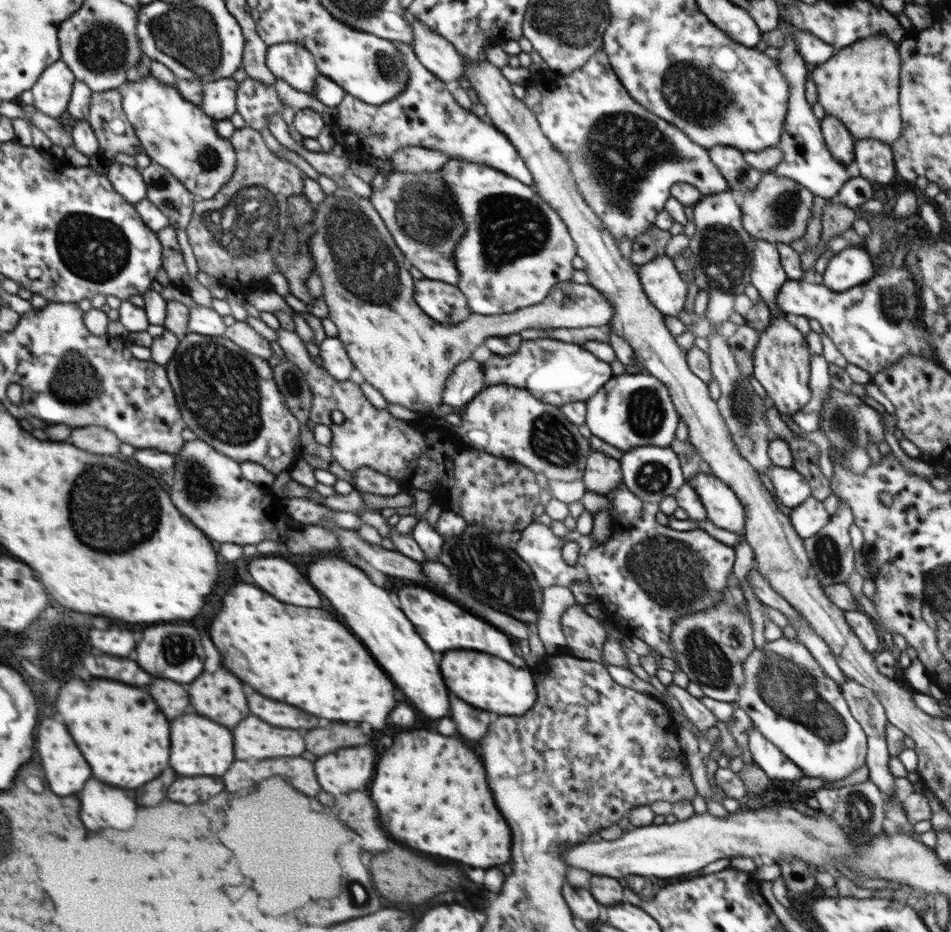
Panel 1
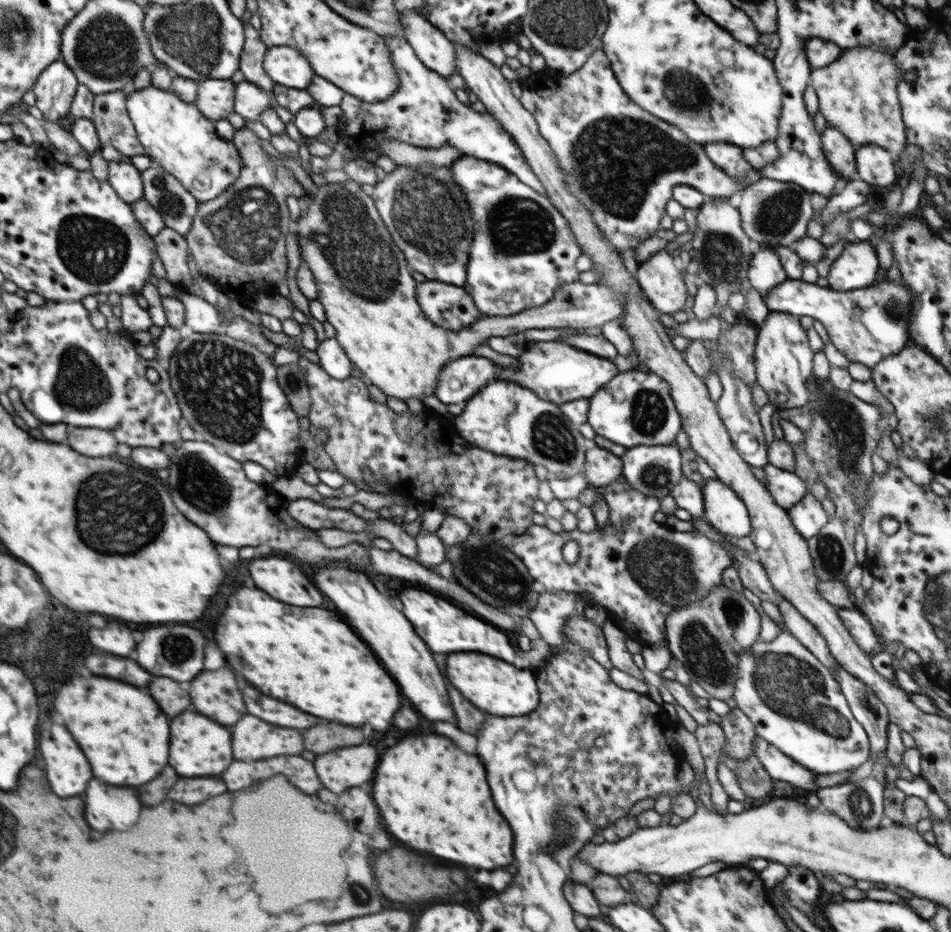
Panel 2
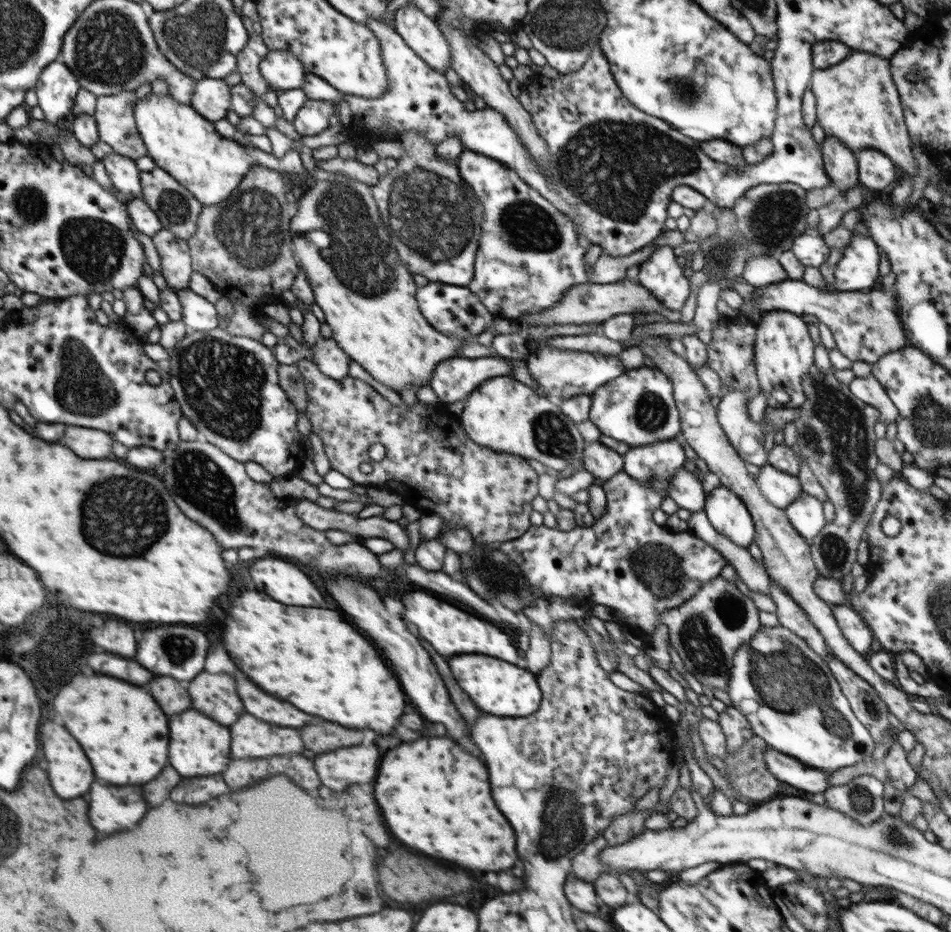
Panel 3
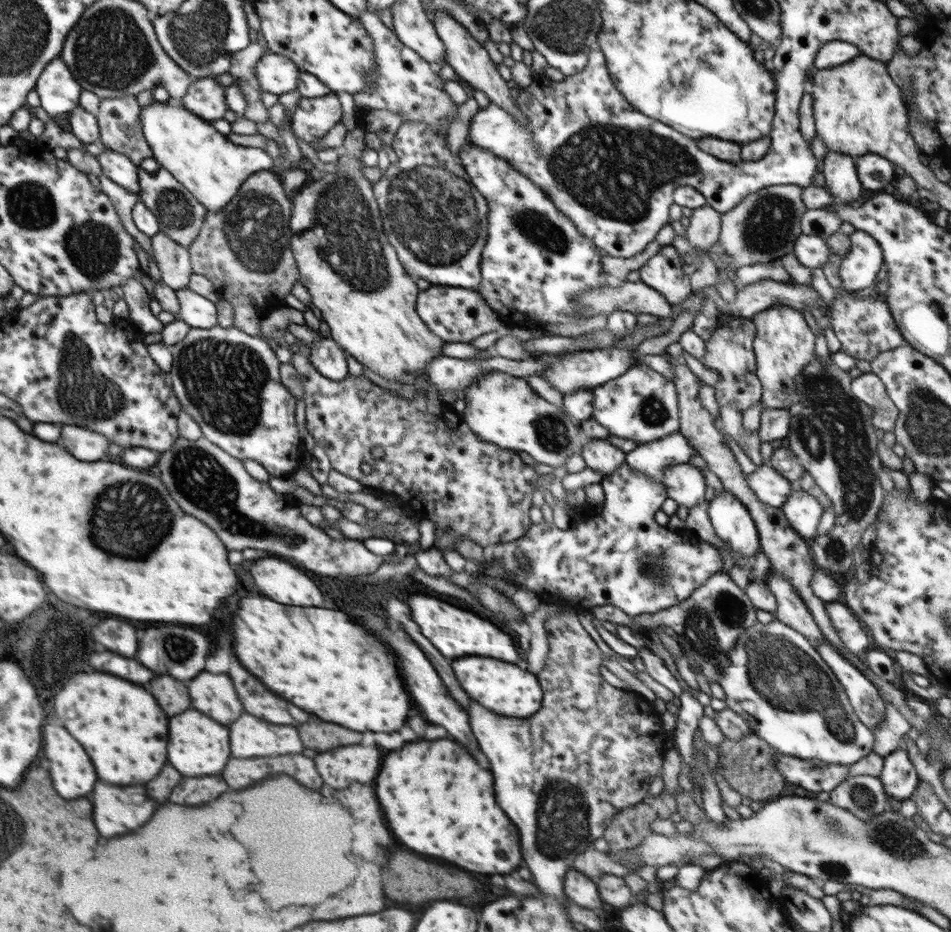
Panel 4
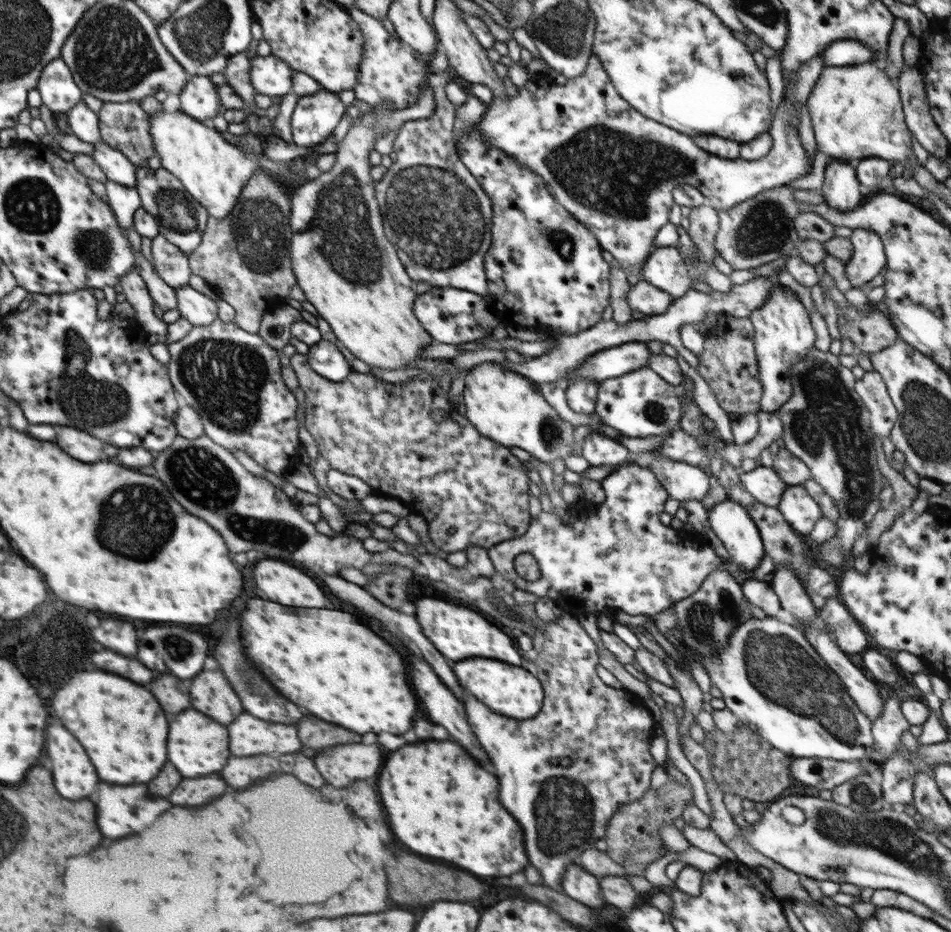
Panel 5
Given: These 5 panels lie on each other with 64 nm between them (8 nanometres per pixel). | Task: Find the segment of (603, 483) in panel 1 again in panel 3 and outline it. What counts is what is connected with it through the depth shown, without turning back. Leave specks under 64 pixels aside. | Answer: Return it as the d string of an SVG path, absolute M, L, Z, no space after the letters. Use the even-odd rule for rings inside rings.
M600 441L587 443L582 460L585 470L600 485L623 470L623 456Z

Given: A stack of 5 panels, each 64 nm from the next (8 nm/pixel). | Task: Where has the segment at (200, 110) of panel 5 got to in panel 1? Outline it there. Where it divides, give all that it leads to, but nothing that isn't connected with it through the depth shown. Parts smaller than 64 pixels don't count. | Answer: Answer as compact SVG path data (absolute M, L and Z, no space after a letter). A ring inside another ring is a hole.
M233 77L203 83L201 105L207 115L226 120L238 112L238 86Z

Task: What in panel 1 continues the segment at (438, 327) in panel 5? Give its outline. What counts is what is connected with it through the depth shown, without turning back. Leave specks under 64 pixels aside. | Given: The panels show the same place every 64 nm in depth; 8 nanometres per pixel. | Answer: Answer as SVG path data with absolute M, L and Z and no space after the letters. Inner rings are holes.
M415 279L415 301L440 324L458 324L473 312L466 295L456 286L434 279Z

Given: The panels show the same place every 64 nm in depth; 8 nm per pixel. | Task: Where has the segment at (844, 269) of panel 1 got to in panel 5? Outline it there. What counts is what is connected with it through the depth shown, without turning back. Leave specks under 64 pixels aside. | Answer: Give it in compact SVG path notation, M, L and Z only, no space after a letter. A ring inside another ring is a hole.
M865 228L853 229L849 238L853 244L853 255L845 265L845 273L854 291L863 291L866 284L886 266L884 243L878 233Z

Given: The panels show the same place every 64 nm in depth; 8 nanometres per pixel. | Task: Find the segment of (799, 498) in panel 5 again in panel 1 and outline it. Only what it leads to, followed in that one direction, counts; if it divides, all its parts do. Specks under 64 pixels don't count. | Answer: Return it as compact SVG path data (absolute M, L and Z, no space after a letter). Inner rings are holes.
M810 496L802 504L792 509L790 517L794 530L803 539L809 539L816 533L820 533L829 523L831 514L828 514L823 501Z

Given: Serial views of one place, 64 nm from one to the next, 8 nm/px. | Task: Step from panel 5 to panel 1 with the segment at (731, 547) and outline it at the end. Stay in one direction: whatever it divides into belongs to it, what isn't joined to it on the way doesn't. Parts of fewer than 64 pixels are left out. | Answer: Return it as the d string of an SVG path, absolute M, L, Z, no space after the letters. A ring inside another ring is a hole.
M698 473L688 483L702 501L707 520L718 528L744 534L744 505L732 489L710 473Z

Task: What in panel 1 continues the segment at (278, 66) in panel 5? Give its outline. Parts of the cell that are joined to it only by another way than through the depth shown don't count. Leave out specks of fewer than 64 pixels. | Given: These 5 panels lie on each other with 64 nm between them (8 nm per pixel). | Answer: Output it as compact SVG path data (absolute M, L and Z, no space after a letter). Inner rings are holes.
M286 42L268 47L265 56L269 71L292 88L313 95L317 71L313 55L297 42Z

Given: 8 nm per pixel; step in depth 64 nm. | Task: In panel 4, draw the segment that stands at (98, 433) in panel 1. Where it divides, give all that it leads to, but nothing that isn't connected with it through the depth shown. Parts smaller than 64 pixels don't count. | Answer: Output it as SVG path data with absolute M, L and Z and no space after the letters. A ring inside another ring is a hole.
M62 426L62 430L64 430L64 438L60 438L58 442L62 446L68 446L68 450L76 454L76 458L86 460L86 462L108 458L110 442L102 434L96 434L86 428L78 428L78 426Z

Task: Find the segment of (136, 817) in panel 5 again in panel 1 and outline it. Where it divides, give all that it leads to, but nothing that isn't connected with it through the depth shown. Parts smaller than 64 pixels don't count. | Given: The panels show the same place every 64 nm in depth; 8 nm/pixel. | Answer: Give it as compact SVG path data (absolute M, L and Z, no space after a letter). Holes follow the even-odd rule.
M90 778L80 794L82 812L80 818L90 830L118 828L126 830L136 820L134 790L122 790Z

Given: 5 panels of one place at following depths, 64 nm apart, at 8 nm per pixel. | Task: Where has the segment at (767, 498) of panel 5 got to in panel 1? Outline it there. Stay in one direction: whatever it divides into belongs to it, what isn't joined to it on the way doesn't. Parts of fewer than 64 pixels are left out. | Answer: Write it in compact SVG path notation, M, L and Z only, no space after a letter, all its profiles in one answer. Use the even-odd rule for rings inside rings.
M774 465L770 468L768 477L774 485L776 498L780 500L780 504L784 504L788 508L796 508L811 496L808 482L793 468L786 469Z

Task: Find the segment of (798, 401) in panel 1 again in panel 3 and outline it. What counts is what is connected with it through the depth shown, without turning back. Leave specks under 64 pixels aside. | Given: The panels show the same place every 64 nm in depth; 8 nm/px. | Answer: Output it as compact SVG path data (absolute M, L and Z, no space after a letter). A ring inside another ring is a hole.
M773 310L763 311L755 325L757 330L754 344L754 364L762 394L768 401L768 407L797 409L806 402L802 380L810 372L815 358L815 345L808 332L808 324L804 322L803 317L800 315L783 310Z

